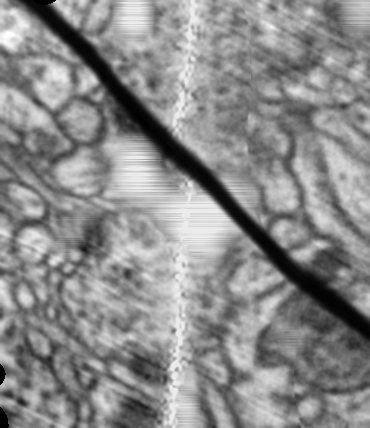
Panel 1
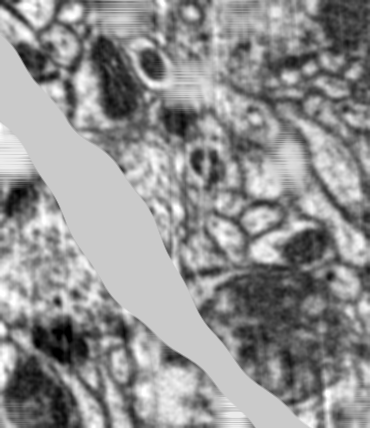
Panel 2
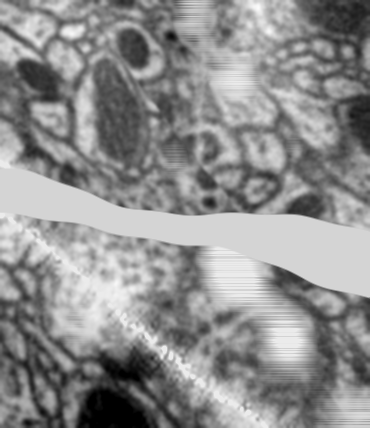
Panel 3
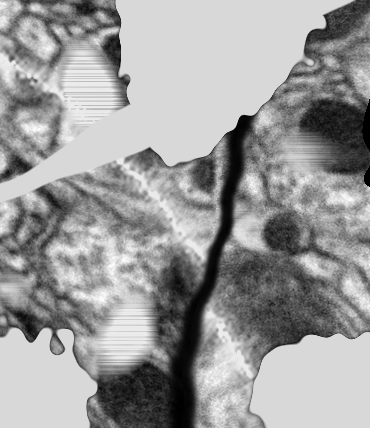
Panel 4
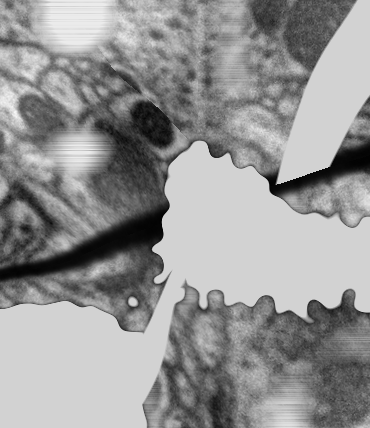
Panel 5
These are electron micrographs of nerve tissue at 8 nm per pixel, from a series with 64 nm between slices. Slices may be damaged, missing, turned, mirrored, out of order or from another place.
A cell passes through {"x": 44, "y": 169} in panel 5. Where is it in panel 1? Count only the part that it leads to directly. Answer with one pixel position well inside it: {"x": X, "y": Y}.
{"x": 79, "y": 170}

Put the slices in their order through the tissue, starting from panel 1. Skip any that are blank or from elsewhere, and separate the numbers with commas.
1, 2, 3, 4, 5

